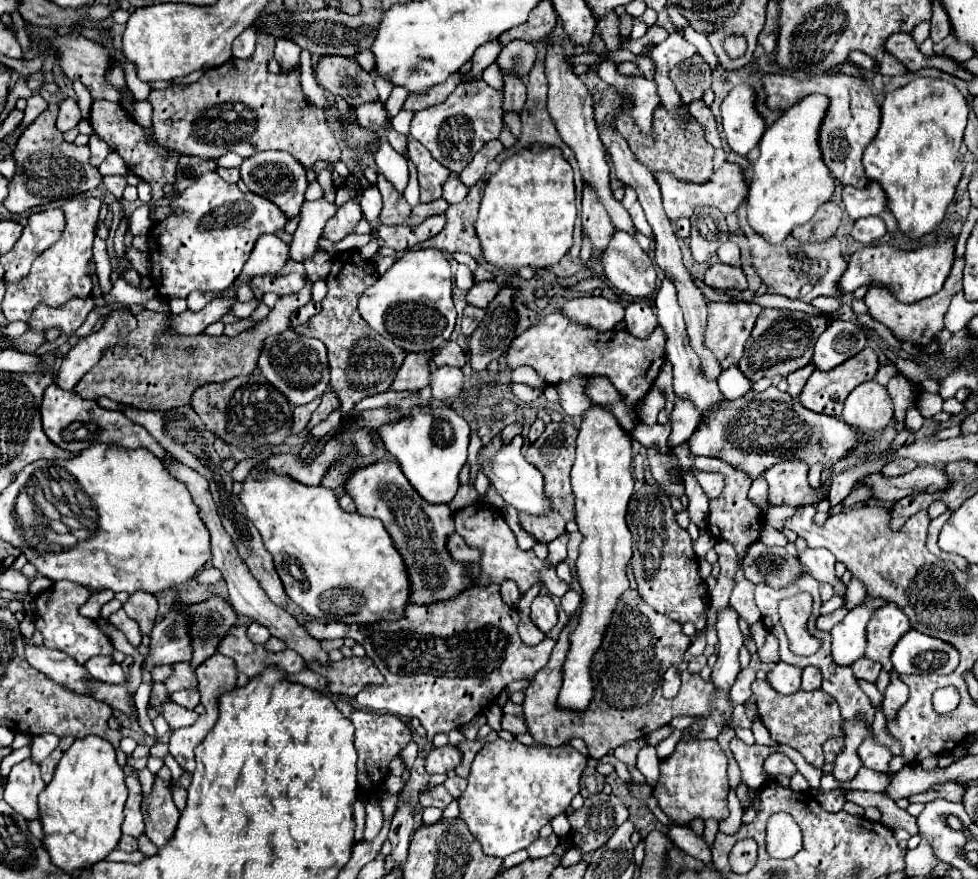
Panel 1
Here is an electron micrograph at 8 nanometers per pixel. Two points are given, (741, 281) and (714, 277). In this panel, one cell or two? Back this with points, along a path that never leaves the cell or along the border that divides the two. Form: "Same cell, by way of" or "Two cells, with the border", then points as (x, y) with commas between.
Same cell, by way of (729, 280)

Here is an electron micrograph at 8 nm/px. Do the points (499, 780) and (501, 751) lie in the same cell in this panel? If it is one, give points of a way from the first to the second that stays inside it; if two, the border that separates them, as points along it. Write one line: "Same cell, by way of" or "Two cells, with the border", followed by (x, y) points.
Same cell, by way of (500, 773)

